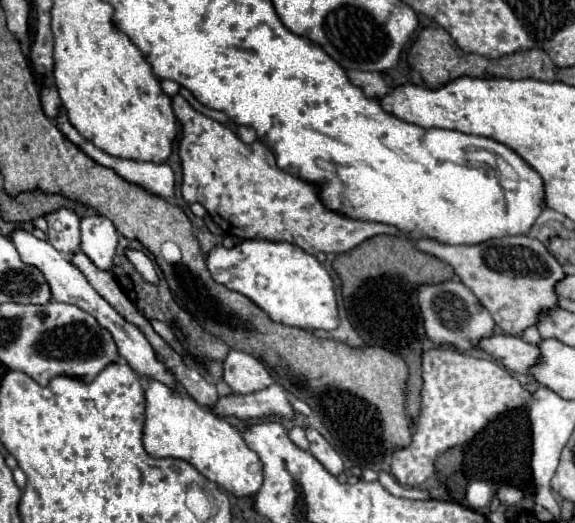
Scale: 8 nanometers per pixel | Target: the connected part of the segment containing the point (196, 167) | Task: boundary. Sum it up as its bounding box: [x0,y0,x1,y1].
[172,94,402,254]

